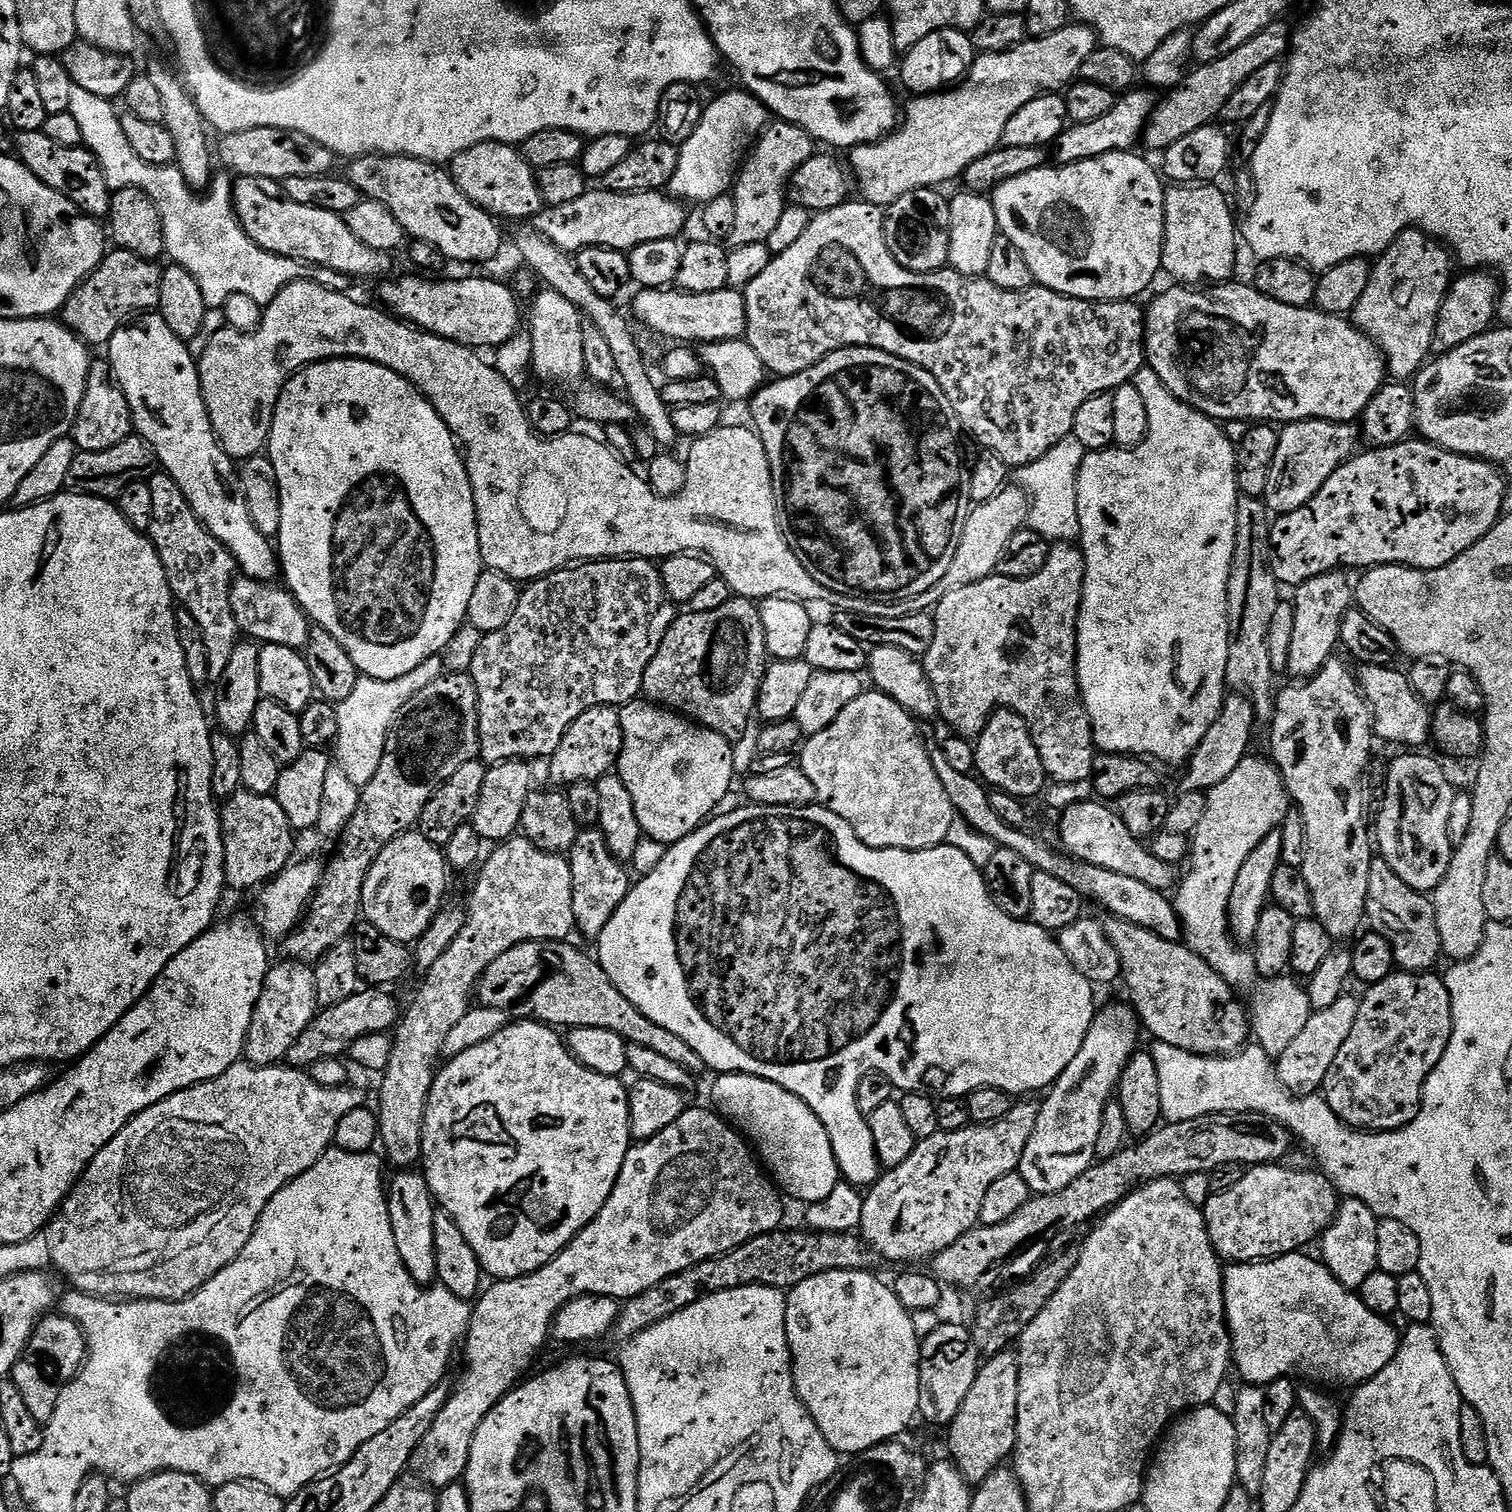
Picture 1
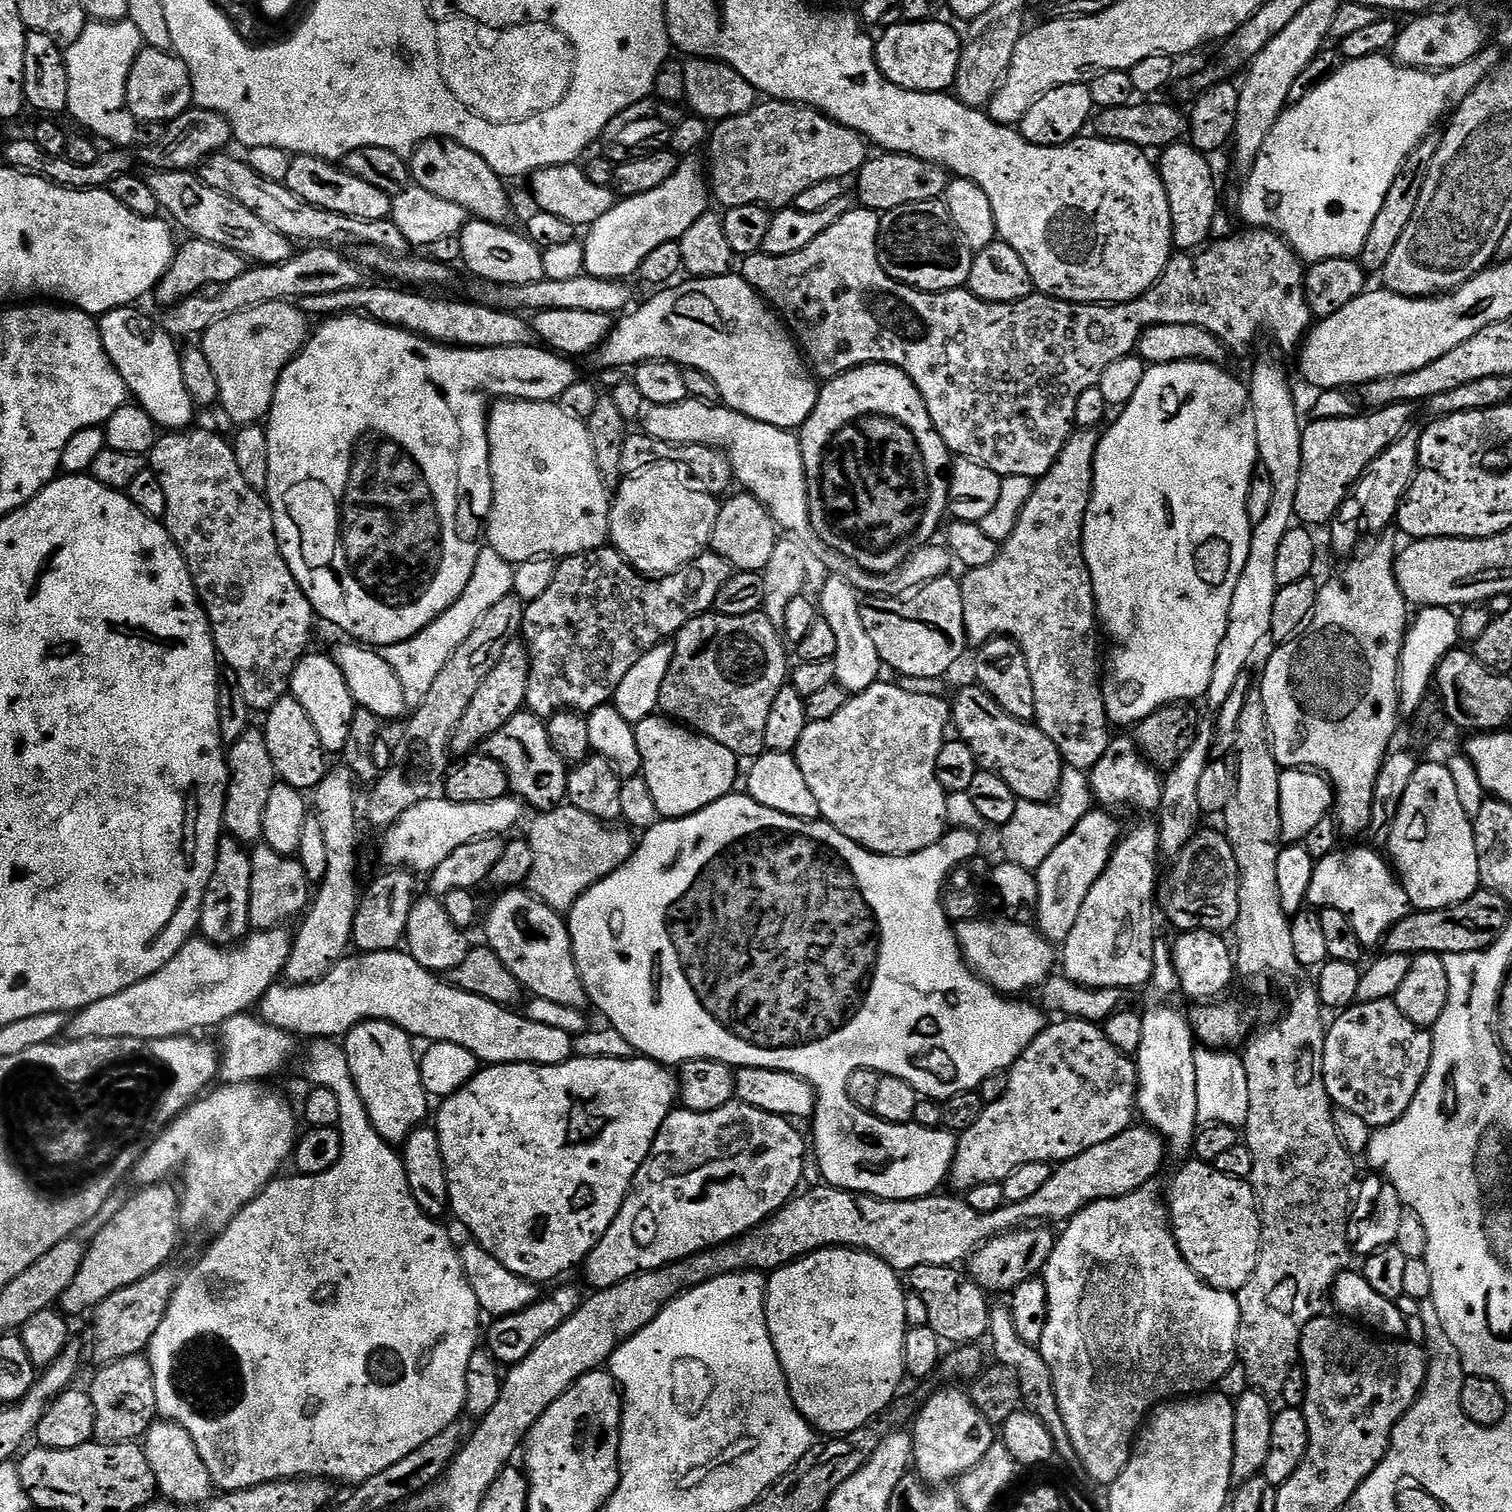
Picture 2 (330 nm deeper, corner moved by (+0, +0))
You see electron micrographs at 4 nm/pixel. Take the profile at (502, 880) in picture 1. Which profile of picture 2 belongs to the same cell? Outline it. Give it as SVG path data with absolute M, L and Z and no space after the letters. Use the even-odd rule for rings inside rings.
M565 803L559 808L551 808L535 818L537 820L533 822L532 829L526 833L534 854L534 866L530 866L526 888L558 913L567 913L574 902L590 890L590 886L614 874L632 857L634 836L631 831L594 818L573 804Z

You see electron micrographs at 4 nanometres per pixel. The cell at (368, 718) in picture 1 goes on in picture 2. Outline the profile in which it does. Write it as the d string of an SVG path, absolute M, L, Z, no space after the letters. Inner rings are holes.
M481 547L474 574L470 574L470 582L466 582L462 598L458 598L458 602L454 602L450 610L434 618L434 622L430 622L426 630L414 634L414 638L379 649L380 657L389 664L390 670L394 670L394 674L398 674L398 682L402 682L402 694L406 694L409 709L415 710L422 698L426 698L430 686L434 686L434 681L438 679L442 666L450 662L450 654L454 654L454 650L458 650L458 646L462 646L462 642L470 638L470 630L478 626L478 618L482 618L482 614L486 614L490 606L502 602L502 598L513 595L515 573L515 567L509 560L502 558L498 550Z

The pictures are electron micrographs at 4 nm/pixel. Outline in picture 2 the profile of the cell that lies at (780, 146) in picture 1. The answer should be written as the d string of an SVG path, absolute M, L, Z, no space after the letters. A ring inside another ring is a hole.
M771 98L757 103L756 107L746 114L719 121L711 129L706 145L707 152L706 176L710 181L710 192L715 203L717 200L724 210L751 204L760 204L769 210L787 208L795 205L802 190L807 190L818 182L855 177L860 167L870 158L869 145L864 137L854 130L822 115L817 108Z

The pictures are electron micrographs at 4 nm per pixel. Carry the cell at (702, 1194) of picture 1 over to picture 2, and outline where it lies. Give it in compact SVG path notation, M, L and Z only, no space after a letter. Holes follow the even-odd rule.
M733 1102L709 1112L672 1111L666 1118L662 1130L658 1130L658 1134L654 1138L654 1146L650 1150L646 1162L642 1162L614 1222L610 1222L610 1230L606 1230L606 1234L598 1242L598 1246L594 1246L594 1250L582 1265L582 1273L584 1272L585 1278L593 1284L591 1287L596 1290L609 1288L630 1279L631 1276L638 1275L639 1272L653 1272L666 1267L667 1264L677 1264L678 1261L684 1260L687 1256L696 1256L699 1252L705 1252L707 1248L714 1248L718 1244L727 1244L728 1241L743 1236L745 1232L758 1227L765 1220L775 1216L793 1196L797 1195L802 1184L806 1136L805 1133L803 1136L795 1126L797 1127L791 1119L766 1114L766 1110L758 1110L754 1106L746 1106L739 1102Z

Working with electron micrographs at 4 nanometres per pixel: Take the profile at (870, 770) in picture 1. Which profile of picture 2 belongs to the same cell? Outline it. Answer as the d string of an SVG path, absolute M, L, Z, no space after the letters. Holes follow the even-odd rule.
M871 684L865 692L857 692L834 714L834 718L825 720L813 720L809 723L807 730L802 734L802 742L798 742L795 750L796 761L802 770L802 775L806 777L806 783L814 793L814 799L818 801L818 810L821 817L832 824L846 838L850 838L856 844L861 844L869 852L878 852L881 856L908 856L911 852L921 852L926 850L926 846L934 846L949 831L950 825L946 818L946 802L948 793L938 782L936 777L936 759L938 750L942 750L946 733L944 731L950 728L950 704L943 695L931 696L930 694L914 694L910 690L895 684Z

